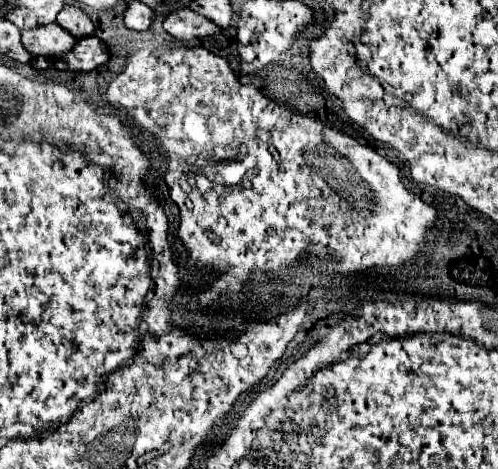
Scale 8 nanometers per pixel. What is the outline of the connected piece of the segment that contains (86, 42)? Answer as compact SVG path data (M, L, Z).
M82 37L76 41L70 53L64 53L58 61L60 69L92 71L110 59L106 45L98 37Z

